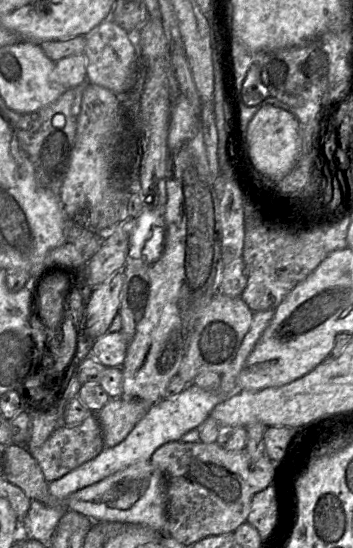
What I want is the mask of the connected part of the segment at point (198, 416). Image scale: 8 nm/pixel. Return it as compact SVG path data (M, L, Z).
M274 310L255 312L250 328L244 336L236 357L220 375L218 390L204 390L195 384L189 384L179 394L162 398L150 406L146 415L135 425L126 438L114 447L104 447L93 459L83 463L61 478L48 483L51 497L64 501L70 494L93 485L104 478L141 461L149 461L152 454L162 445L178 441L189 430L196 429L210 414L213 408L237 391L237 377L245 365L257 341L274 316Z

